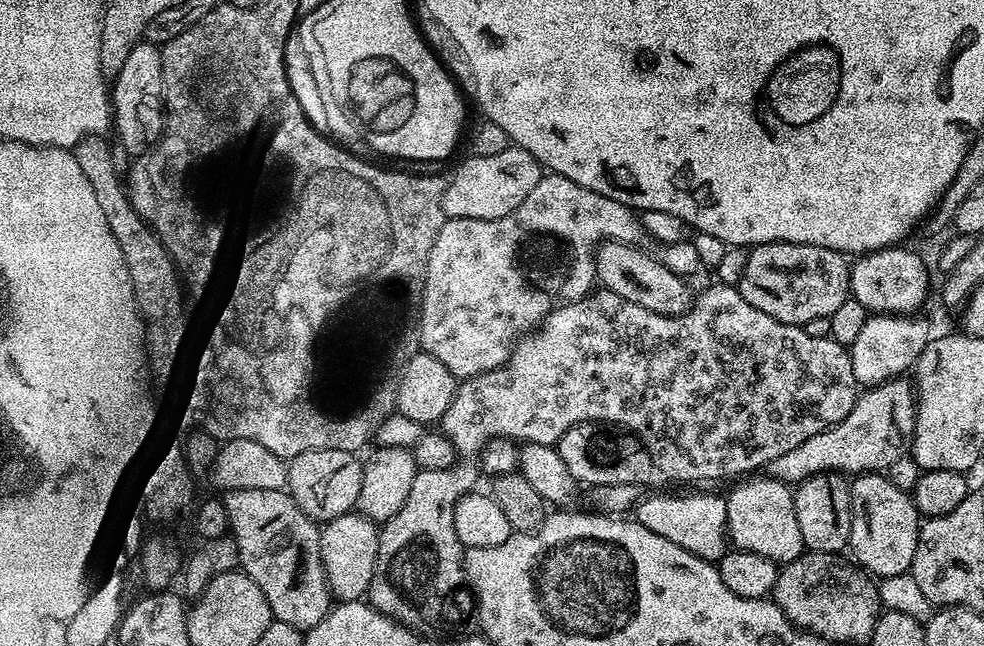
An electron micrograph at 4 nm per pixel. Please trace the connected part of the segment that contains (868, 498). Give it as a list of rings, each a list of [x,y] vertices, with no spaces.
[[[878,472],[857,475],[850,487],[852,521],[848,548],[852,552],[851,559],[876,578],[907,573],[914,562],[914,550],[918,550],[918,534],[922,523],[911,495],[898,490],[898,486],[894,486],[887,475]]]

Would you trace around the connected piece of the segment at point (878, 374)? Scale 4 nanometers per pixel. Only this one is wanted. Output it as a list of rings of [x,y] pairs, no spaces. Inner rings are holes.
[[[872,314],[869,315],[868,321],[866,322],[866,326],[862,326],[862,331],[858,333],[858,338],[854,338],[854,342],[850,345],[850,355],[852,357],[852,365],[854,366],[854,378],[856,379],[857,385],[860,386],[871,386],[874,384],[881,384],[882,382],[886,382],[887,380],[894,380],[905,375],[904,372],[913,367],[915,365],[917,358],[922,354],[922,350],[926,345],[928,345],[928,341],[930,339],[930,333],[928,333],[928,324],[924,320],[916,320],[920,318],[913,318],[908,314]]]

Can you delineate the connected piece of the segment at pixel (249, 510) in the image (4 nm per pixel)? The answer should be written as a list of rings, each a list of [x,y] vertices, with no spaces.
[[[238,490],[228,492],[226,498],[230,526],[232,530],[236,530],[234,539],[240,547],[242,571],[262,588],[273,617],[286,622],[286,626],[294,626],[301,630],[318,626],[318,622],[328,617],[334,604],[328,572],[324,568],[324,558],[320,553],[321,525],[309,518],[288,490]]]

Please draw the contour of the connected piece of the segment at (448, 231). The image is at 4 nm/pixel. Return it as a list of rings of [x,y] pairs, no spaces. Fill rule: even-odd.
[[[555,174],[541,175],[538,186],[534,186],[534,190],[530,190],[526,202],[522,202],[522,206],[518,206],[518,210],[506,214],[506,218],[498,218],[497,220],[483,220],[482,218],[445,219],[428,259],[428,281],[425,283],[424,301],[420,307],[420,342],[423,351],[429,352],[434,358],[438,358],[438,362],[442,362],[458,378],[481,376],[484,372],[492,372],[495,368],[504,367],[521,339],[539,328],[544,319],[555,308],[560,308],[563,304],[571,304],[573,300],[581,300],[583,296],[589,295],[597,287],[596,250],[603,241],[622,240],[628,242],[636,238],[632,236],[641,234],[641,232],[641,221],[633,209],[627,208],[625,204],[614,198],[606,198],[594,190],[586,190],[586,186],[578,186],[578,182],[570,182],[570,178],[562,178]]]

